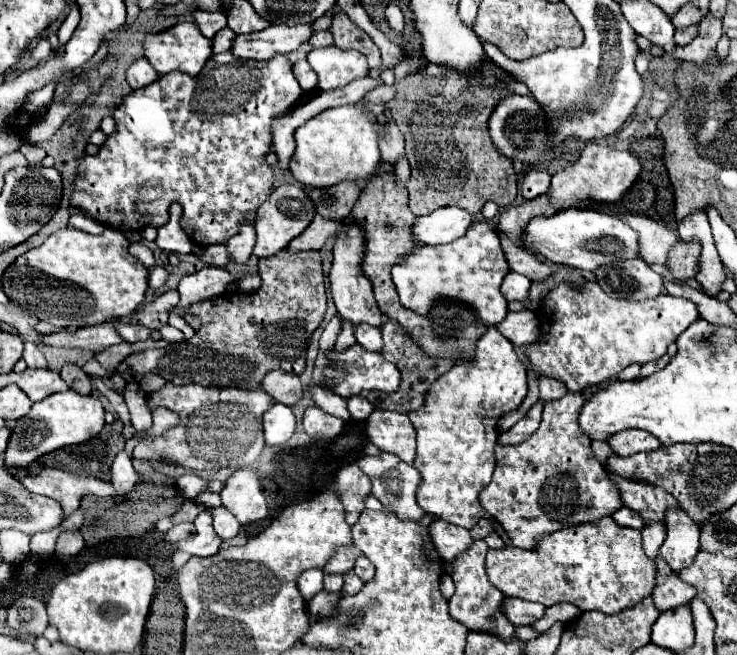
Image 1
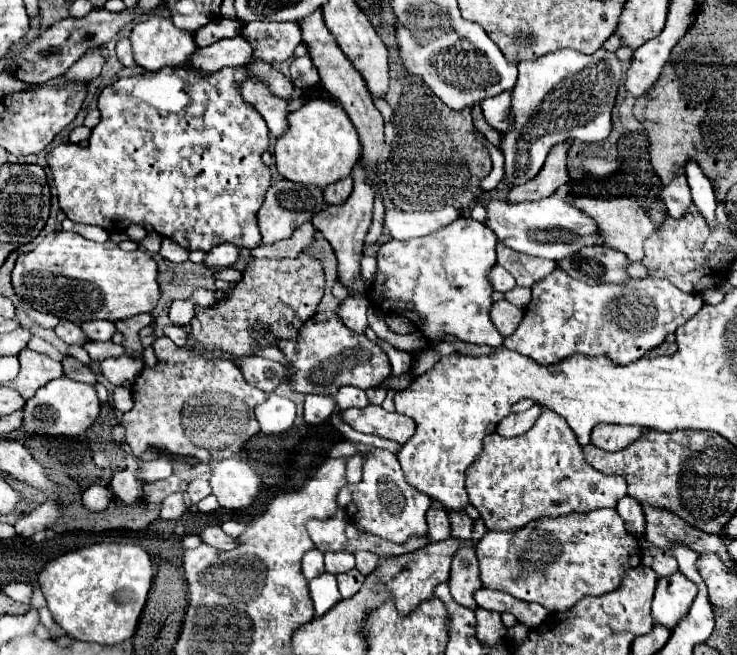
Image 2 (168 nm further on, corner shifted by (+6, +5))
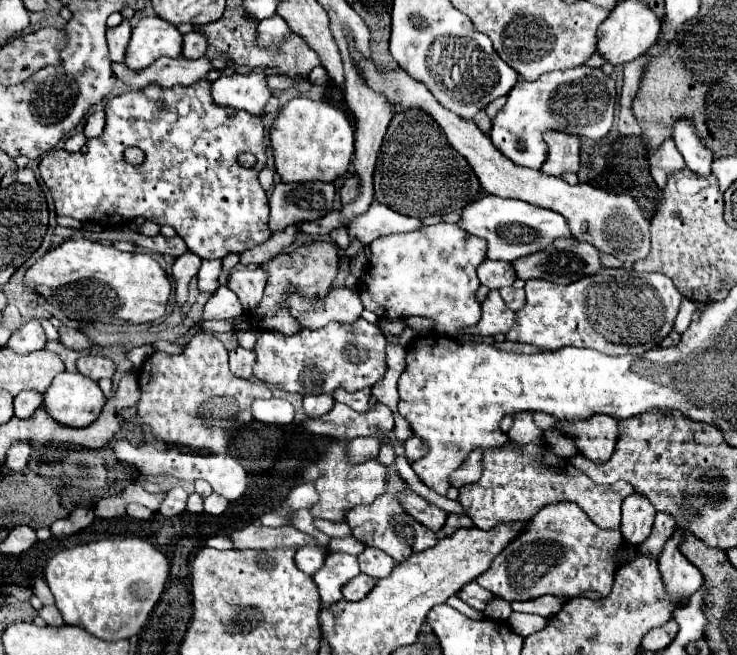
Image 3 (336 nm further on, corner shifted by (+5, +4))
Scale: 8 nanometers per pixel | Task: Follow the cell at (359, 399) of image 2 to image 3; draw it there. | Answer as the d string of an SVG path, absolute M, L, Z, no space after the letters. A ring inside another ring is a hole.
M336 389L334 391L334 399L352 407L354 411L366 411L368 409L368 399L370 395L364 393L364 391L356 391L356 393L348 393L344 389Z

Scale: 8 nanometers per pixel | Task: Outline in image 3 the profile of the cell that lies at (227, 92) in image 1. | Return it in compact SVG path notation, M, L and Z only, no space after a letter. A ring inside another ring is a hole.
M202 79L190 87L176 85L162 89L160 85L148 85L140 91L126 91L110 99L106 105L106 129L98 139L88 139L86 155L68 153L64 149L50 151L42 157L38 169L54 199L56 215L92 221L106 229L114 229L116 219L130 223L136 217L144 217L146 221L174 227L188 249L200 259L222 259L228 253L252 249L272 235L268 229L266 191L258 183L258 173L264 167L266 145L262 119L242 111L230 113L230 107L214 105L210 81ZM130 145L144 151L146 161L142 165L124 161L124 149ZM246 151L256 157L256 165L250 169L244 169L236 161L236 157Z

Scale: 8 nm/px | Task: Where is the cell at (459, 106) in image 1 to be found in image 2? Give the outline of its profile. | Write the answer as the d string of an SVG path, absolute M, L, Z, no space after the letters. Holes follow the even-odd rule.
M411 74L389 80L385 102L393 108L391 120L395 126L395 142L391 146L391 156L385 168L385 182L389 186L389 198L393 200L395 208L405 212L421 208L443 208L443 206L455 206L467 210L473 204L473 200L477 200L483 194L481 180L487 178L491 172L489 148L481 142L481 138L475 134L473 128L471 120L473 106L467 106L463 110L449 108L433 94L433 90L425 86L425 82L419 76Z

